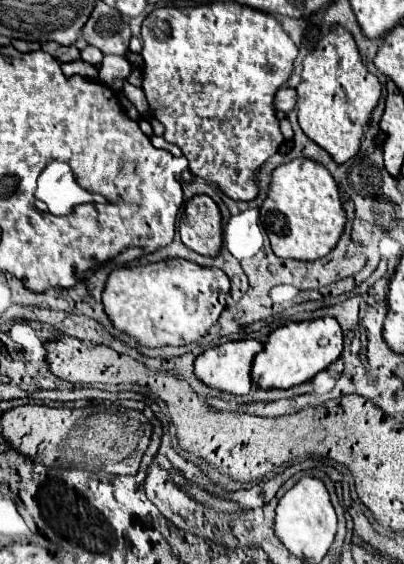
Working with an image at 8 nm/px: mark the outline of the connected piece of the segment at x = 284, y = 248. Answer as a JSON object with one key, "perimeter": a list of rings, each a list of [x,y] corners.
{"perimeter":[[[296,158],[278,166],[272,174],[268,198],[260,208],[260,222],[278,258],[318,260],[326,256],[334,250],[346,226],[336,180],[324,166],[308,158]]]}

